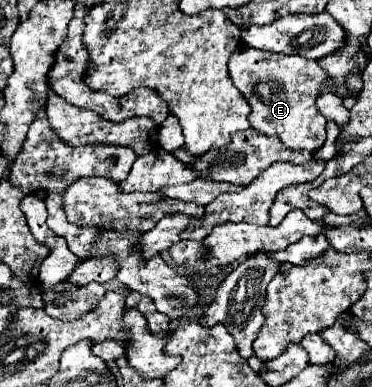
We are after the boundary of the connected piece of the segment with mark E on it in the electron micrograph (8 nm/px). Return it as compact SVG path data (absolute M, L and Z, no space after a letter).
M241 47L229 57L229 75L251 105L249 121L253 129L265 135L277 135L295 151L315 153L323 147L325 117L317 111L315 97L327 75L319 69L317 59L305 59L299 55L279 57L275 53Z

